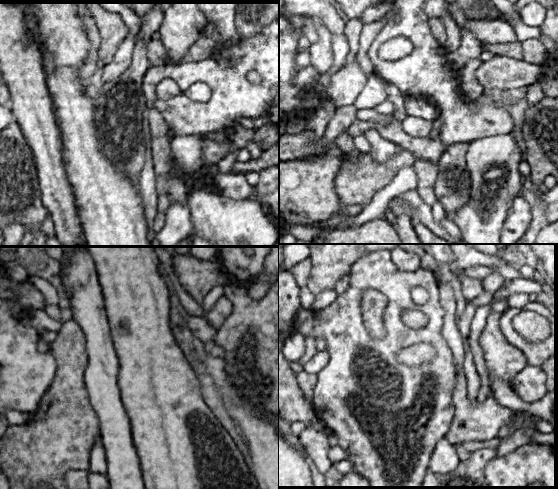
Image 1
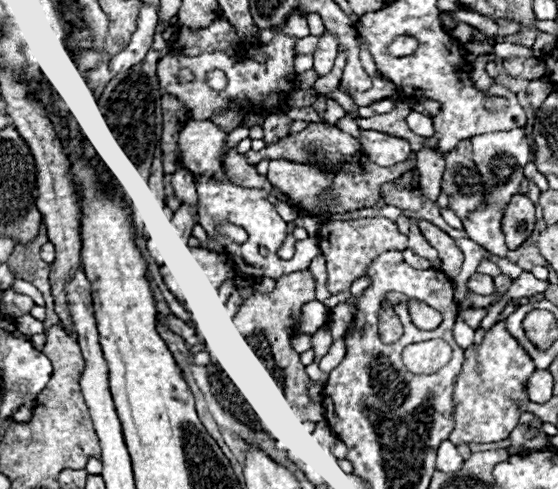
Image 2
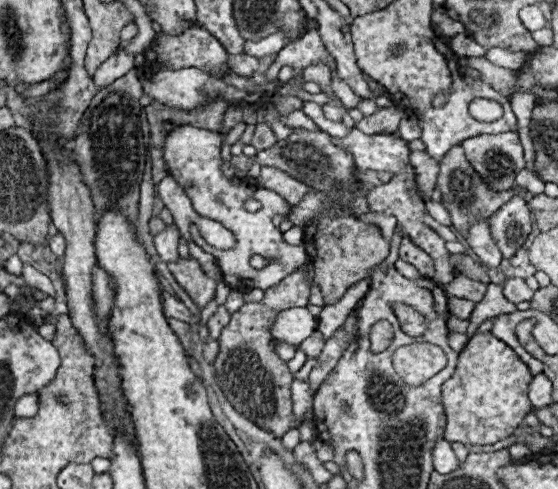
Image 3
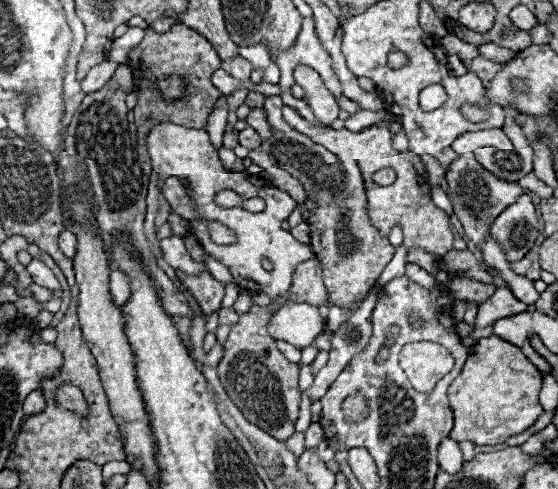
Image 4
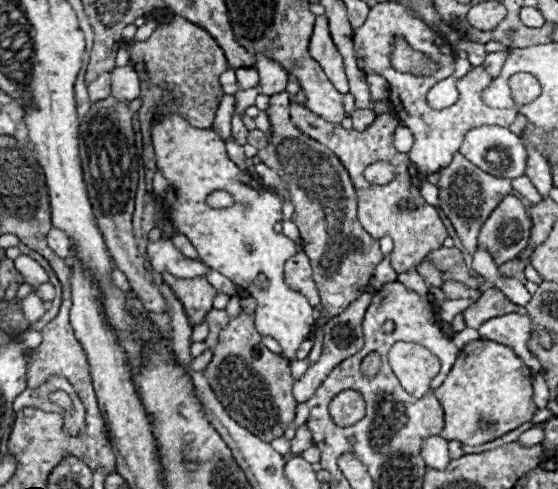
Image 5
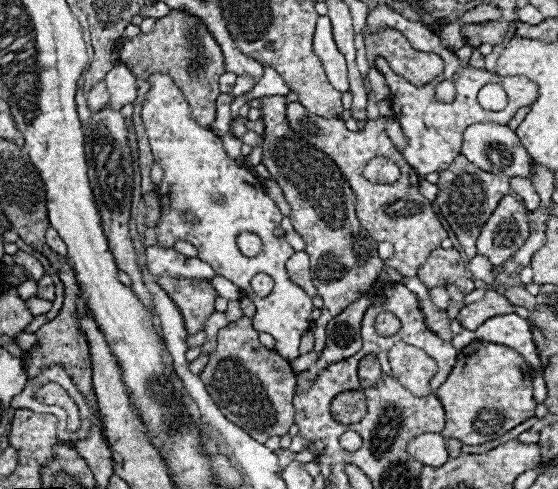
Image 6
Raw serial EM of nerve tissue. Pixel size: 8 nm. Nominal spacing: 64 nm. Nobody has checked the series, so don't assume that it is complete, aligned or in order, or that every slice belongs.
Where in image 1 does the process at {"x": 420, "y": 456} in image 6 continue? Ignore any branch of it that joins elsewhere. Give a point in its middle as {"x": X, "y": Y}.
{"x": 445, "y": 461}

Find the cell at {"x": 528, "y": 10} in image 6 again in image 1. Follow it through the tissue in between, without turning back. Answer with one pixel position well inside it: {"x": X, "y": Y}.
{"x": 533, "y": 15}

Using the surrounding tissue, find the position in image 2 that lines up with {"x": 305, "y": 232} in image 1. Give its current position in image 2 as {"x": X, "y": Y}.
{"x": 313, "y": 228}

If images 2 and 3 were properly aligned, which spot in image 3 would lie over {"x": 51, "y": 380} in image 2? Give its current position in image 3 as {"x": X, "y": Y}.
{"x": 59, "y": 375}

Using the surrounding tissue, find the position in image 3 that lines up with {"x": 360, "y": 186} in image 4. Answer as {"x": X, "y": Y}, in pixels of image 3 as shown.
{"x": 351, "y": 186}

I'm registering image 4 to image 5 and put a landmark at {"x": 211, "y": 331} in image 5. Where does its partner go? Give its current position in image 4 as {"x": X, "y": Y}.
{"x": 220, "y": 331}

